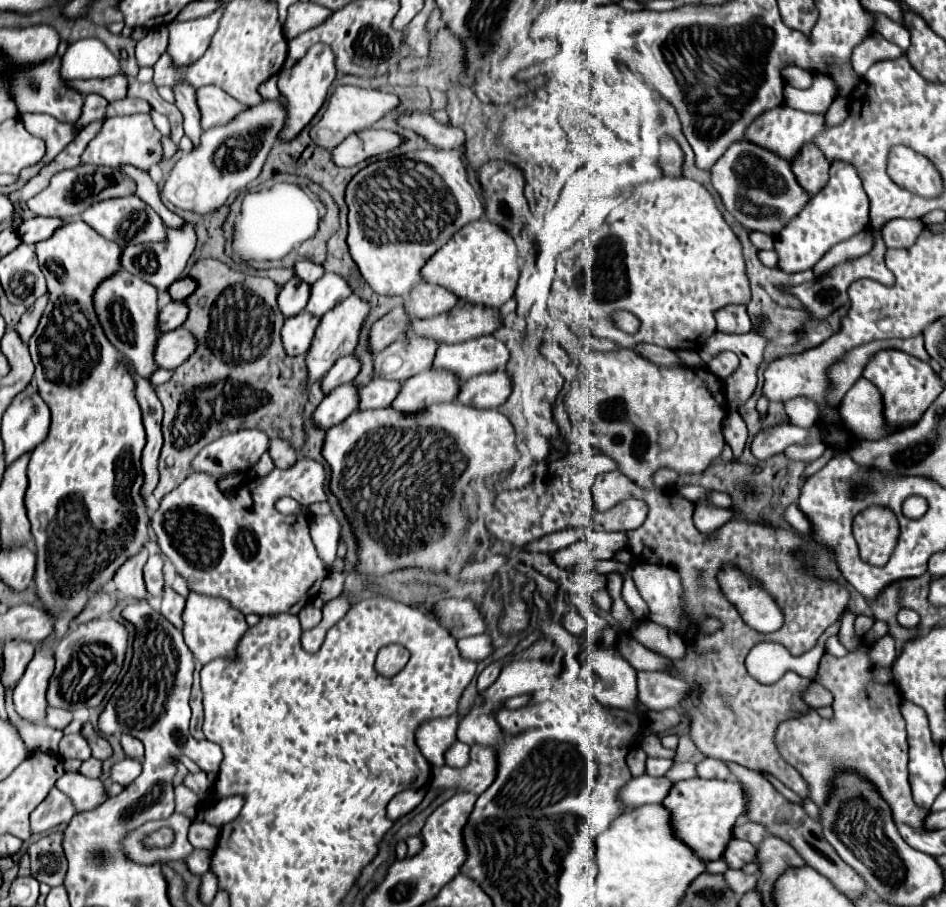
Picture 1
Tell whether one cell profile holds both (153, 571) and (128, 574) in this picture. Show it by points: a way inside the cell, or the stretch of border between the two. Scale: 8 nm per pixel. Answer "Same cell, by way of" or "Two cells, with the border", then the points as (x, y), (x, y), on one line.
Two cells, with the border (149, 599), (148, 591), (146, 585), (144, 584), (143, 569), (146, 565), (148, 556), (151, 554), (151, 551)

